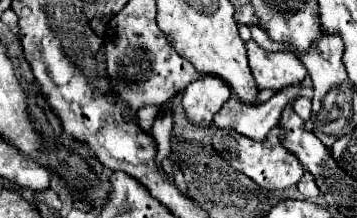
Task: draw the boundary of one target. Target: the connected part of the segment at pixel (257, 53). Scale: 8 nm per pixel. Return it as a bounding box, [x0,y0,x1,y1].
[247,39,307,91]

